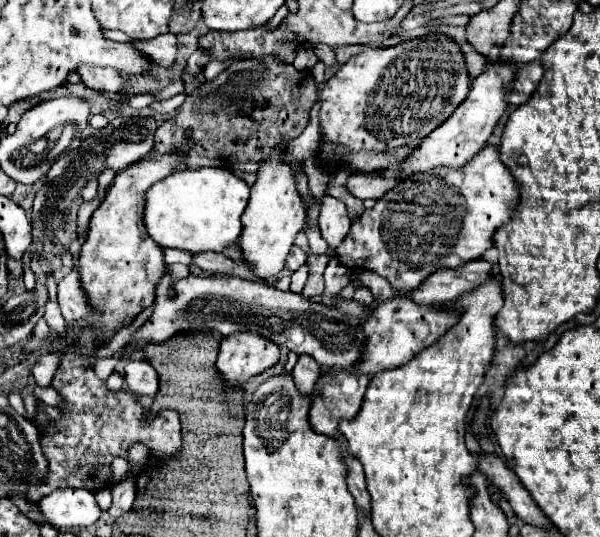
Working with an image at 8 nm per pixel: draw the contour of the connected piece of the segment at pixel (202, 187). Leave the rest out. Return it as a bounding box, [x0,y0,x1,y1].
[144,168,250,252]

